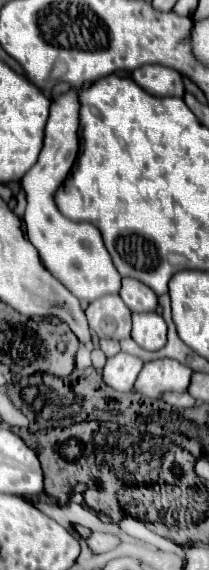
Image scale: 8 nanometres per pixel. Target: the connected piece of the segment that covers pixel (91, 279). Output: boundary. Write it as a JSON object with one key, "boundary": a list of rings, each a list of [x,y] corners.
{"boundary":[[[70,90],[52,100],[50,118],[46,124],[44,148],[40,152],[36,166],[32,166],[32,170],[22,178],[22,186],[28,198],[24,224],[26,224],[26,234],[30,242],[36,246],[46,270],[50,270],[52,276],[56,276],[72,294],[76,294],[80,302],[90,304],[92,300],[98,300],[102,296],[118,294],[122,278],[116,272],[116,266],[112,264],[112,258],[102,242],[98,228],[88,222],[68,220],[58,212],[54,204],[54,192],[64,182],[66,174],[70,172],[78,156],[80,148],[78,128],[80,128],[80,98],[78,90]]]}

